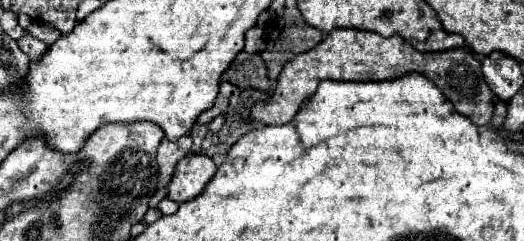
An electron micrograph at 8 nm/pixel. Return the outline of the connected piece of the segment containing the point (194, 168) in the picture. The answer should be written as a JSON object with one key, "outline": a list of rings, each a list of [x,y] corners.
{"outline":[[[192,153],[176,165],[174,177],[168,185],[168,197],[176,203],[184,203],[194,199],[206,183],[214,177],[216,165],[208,155],[202,153]]]}

